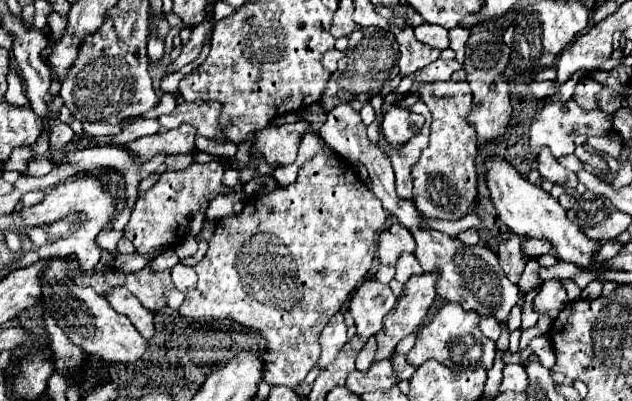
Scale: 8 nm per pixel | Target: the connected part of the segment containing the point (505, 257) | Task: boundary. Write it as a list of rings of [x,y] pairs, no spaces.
[[[512,235],[510,239],[498,243],[496,255],[498,255],[498,259],[500,259],[500,269],[504,271],[504,275],[506,275],[512,283],[518,283],[518,281],[520,281],[522,271],[524,271],[526,261],[528,261],[528,257],[522,253],[522,243],[524,243],[526,239],[528,239],[528,237]]]

